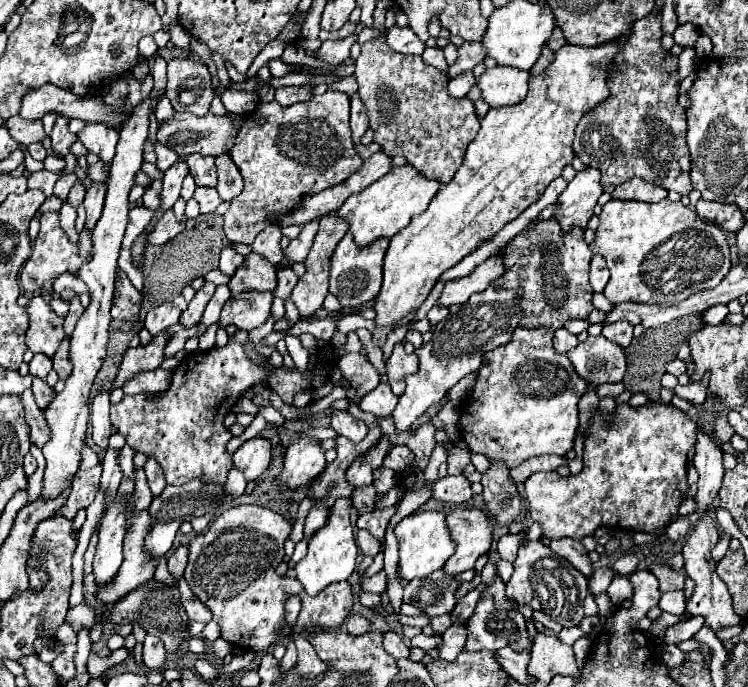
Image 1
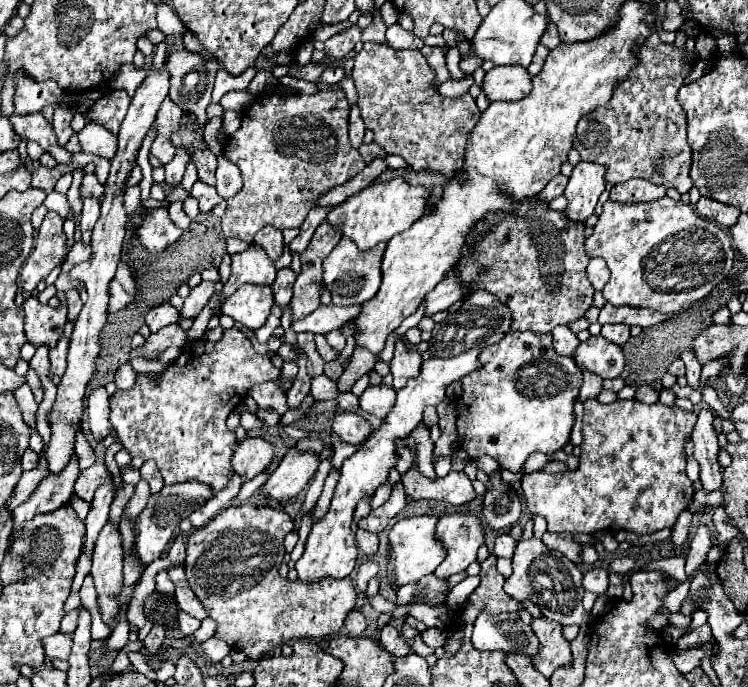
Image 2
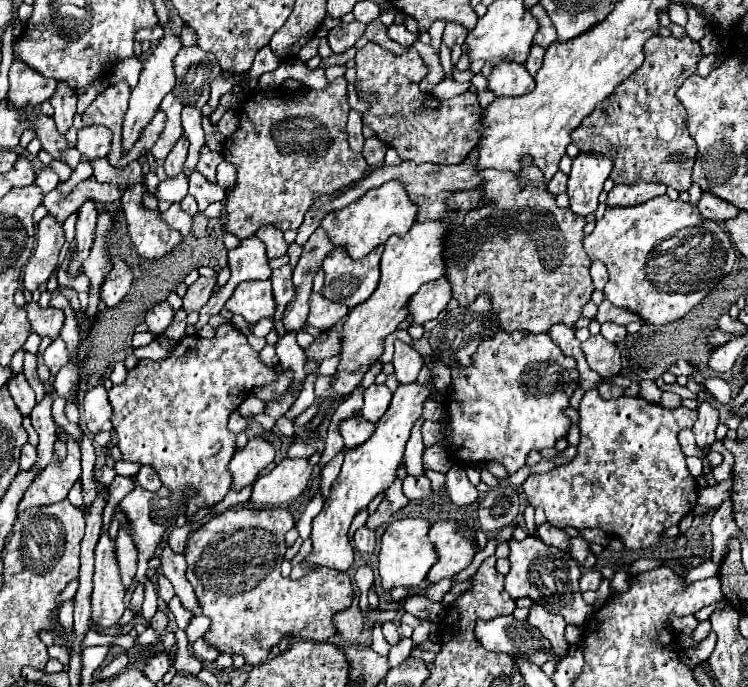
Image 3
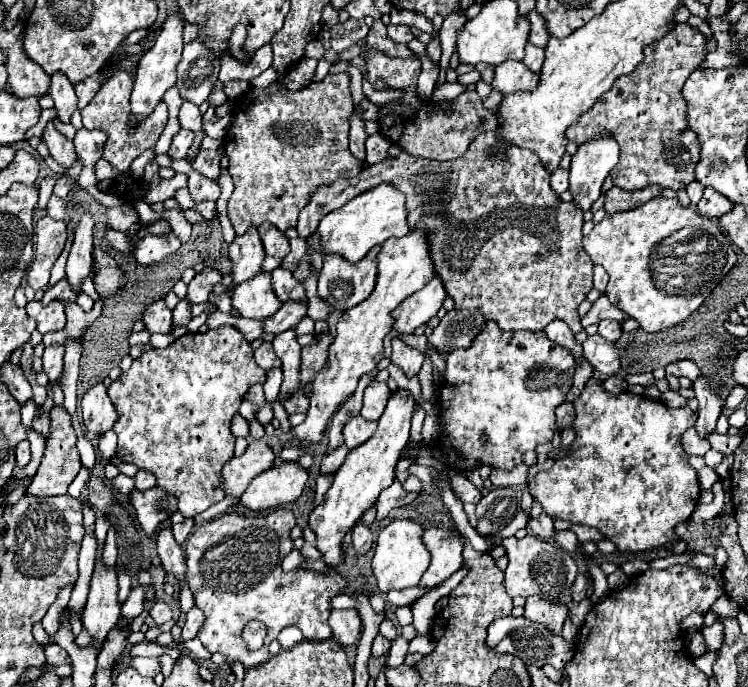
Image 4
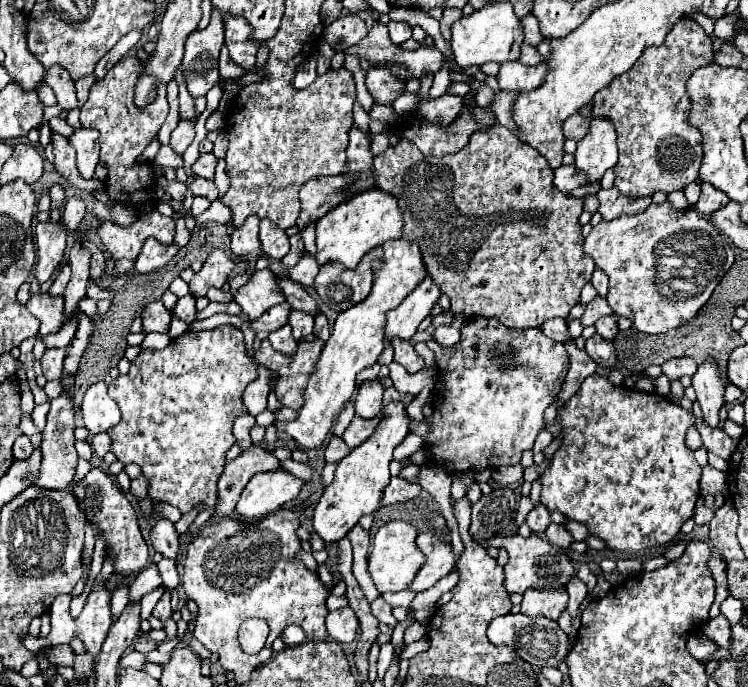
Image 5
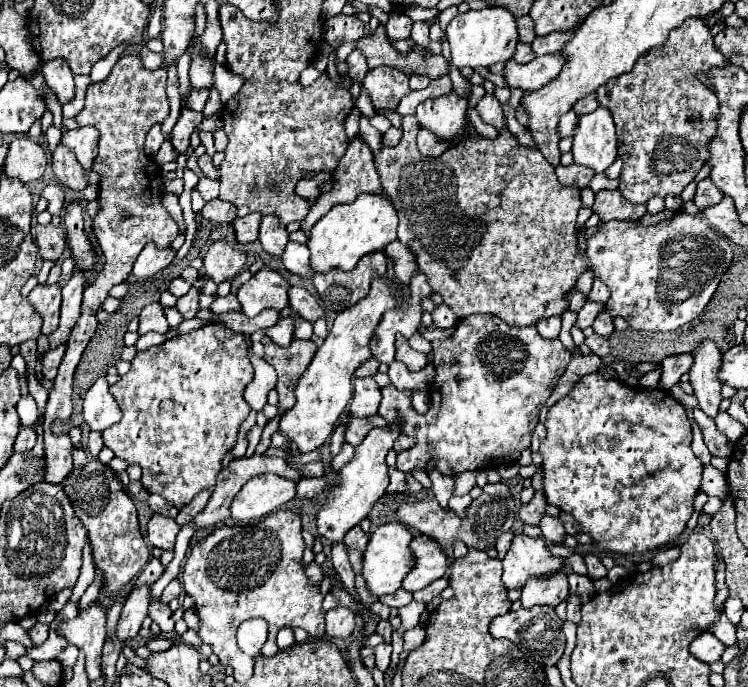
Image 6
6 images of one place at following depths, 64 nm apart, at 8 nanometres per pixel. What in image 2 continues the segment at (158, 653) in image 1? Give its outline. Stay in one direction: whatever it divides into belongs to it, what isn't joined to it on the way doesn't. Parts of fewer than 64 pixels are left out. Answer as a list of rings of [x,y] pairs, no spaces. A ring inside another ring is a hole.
[[[154,624],[150,634],[144,638],[144,646],[146,646],[148,654],[152,656],[152,654],[156,654],[160,650],[162,644],[164,644],[164,628],[162,628],[162,624]]]

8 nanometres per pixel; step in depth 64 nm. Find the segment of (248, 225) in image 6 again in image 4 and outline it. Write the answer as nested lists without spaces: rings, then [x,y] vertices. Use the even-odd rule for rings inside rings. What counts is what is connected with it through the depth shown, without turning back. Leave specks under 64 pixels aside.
[[[250,228],[246,234],[236,236],[230,244],[230,260],[234,268],[234,282],[240,284],[256,276],[262,268],[264,248],[260,244],[260,236],[256,228]]]

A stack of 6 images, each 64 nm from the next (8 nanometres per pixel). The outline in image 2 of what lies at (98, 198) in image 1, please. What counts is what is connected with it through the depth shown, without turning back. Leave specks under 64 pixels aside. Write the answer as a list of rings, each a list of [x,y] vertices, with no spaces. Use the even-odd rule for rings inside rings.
[[[86,198],[84,208],[82,208],[82,218],[80,218],[80,234],[82,234],[82,244],[90,244],[92,228],[98,220],[100,214],[100,202],[96,198]]]

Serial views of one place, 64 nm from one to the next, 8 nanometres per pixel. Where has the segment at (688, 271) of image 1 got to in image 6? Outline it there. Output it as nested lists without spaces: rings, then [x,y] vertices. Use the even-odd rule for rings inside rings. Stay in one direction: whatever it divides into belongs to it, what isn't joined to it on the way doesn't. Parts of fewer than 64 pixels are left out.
[[[665,208],[658,214],[647,212],[636,222],[612,220],[600,224],[600,232],[588,238],[586,256],[594,276],[610,288],[610,300],[606,302],[610,316],[622,316],[634,330],[666,332],[688,324],[706,308],[720,278],[732,262],[732,248],[702,216]]]

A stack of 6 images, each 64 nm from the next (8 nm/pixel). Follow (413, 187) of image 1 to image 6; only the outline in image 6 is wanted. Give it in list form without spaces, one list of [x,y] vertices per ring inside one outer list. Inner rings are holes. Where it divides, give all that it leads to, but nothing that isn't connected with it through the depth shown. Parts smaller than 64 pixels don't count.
[[[360,194],[350,204],[336,204],[310,230],[310,238],[306,242],[310,250],[310,268],[320,274],[326,274],[334,268],[352,270],[362,256],[384,250],[392,240],[396,240],[396,226],[398,216],[388,198]]]

